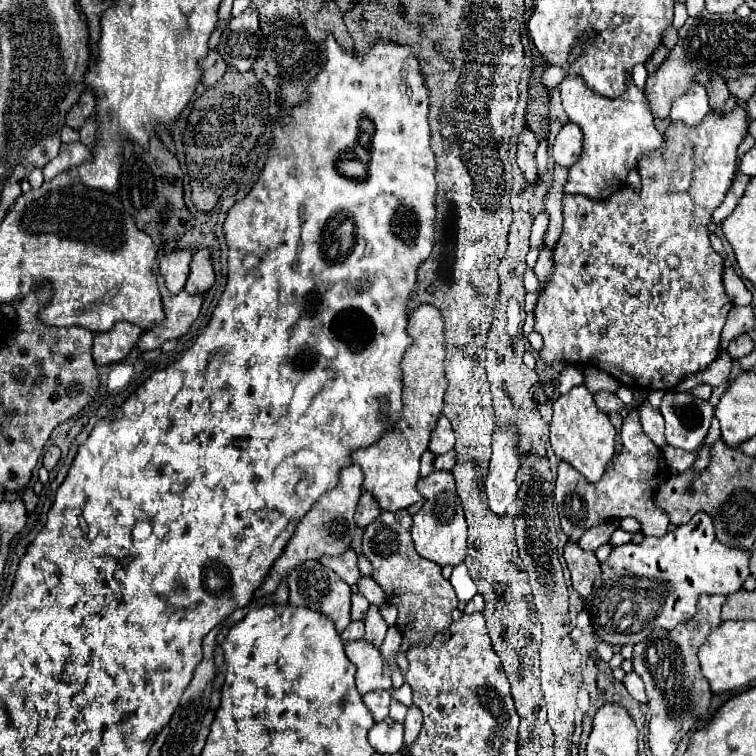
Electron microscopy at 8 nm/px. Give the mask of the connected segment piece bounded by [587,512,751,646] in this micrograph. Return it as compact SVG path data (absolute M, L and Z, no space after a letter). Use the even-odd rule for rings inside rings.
M697 512L691 522L661 538L645 536L639 544L617 546L609 560L601 564L603 574L595 580L593 594L587 598L591 626L611 646L637 644L653 628L673 630L679 622L695 616L701 594L731 594L739 590L749 576L749 556L749 550L727 546L715 538L713 518L707 512ZM625 578L629 582L621 582ZM637 582L653 584L653 588L645 588L639 594Z

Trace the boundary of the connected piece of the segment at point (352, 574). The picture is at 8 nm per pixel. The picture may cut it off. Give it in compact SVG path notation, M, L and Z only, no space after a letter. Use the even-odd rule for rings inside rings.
M351 548L339 558L327 556L327 558L321 558L321 562L323 562L323 566L331 568L349 586L357 584L359 578L361 578L361 572L359 572L359 566L357 566L357 554Z

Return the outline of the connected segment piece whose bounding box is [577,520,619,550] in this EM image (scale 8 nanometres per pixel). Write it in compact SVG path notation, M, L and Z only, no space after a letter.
M613 520L613 522L603 522L603 524L597 524L593 528L589 528L579 540L577 544L583 548L583 550L597 550L599 546L607 544L613 530L619 526L619 520Z

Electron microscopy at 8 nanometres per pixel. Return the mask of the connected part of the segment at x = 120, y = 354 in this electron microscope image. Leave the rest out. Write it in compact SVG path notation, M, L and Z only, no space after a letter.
M119 322L109 332L95 334L93 360L99 366L115 364L115 362L123 360L131 352L131 348L135 346L141 332L143 330L131 322Z

